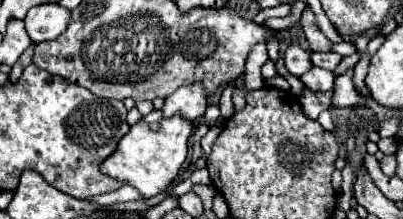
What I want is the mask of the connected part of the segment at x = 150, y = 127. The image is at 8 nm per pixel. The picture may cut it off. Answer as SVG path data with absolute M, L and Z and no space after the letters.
M152 111L150 115L142 117L134 127L130 127L130 131L120 139L116 151L102 161L100 171L118 181L126 181L142 197L154 197L166 191L174 177L180 173L182 163L186 161L186 145L192 129L194 123L188 123L188 119L180 115L164 119L160 111Z

